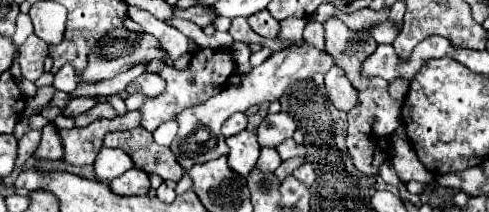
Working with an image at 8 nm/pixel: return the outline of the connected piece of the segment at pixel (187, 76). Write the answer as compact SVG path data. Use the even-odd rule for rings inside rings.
M197 48L193 52L191 62L183 70L177 70L175 66L167 66L167 64L161 64L161 62L149 62L147 68L145 68L145 72L159 74L167 82L165 90L159 96L147 98L143 102L143 106L139 108L139 112L141 112L141 126L145 130L153 132L161 122L173 120L173 116L179 110L189 108L189 106L199 104L199 102L205 102L213 94L221 92L223 86L225 86L225 82L227 82L227 78L235 72L235 60L233 60L233 50L231 48L217 48L217 50Z

